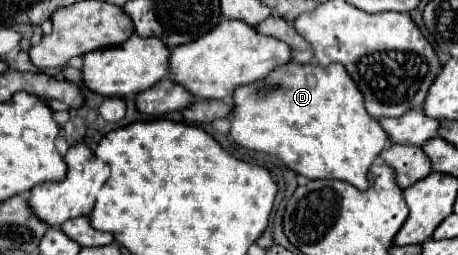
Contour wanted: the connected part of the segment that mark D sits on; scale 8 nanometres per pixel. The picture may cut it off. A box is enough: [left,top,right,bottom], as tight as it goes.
[230,62,390,190]

